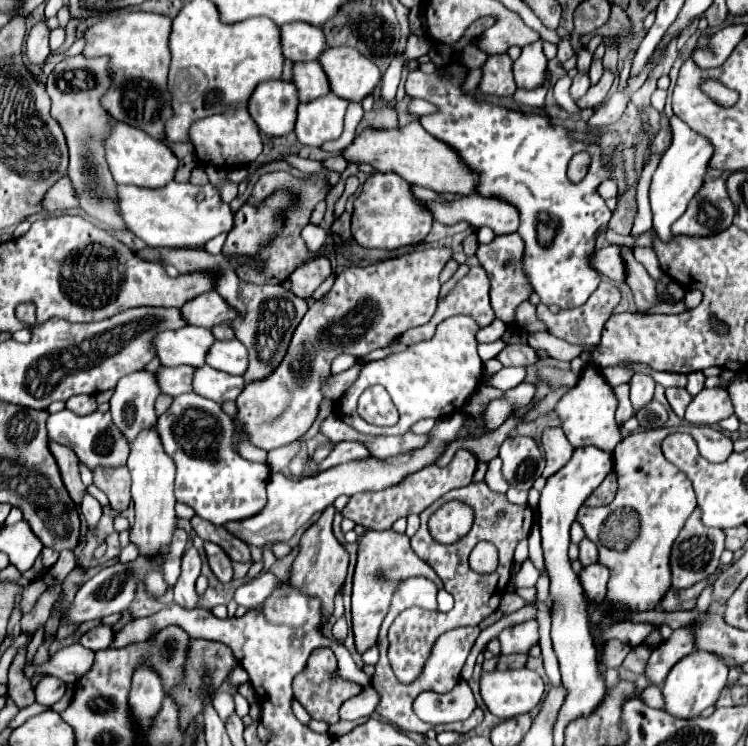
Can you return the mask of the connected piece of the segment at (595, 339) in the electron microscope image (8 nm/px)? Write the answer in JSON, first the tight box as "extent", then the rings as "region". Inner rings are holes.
{"extent":[536,279,620,347],"region":[[[604,279],[604,281],[600,283],[600,287],[592,293],[592,297],[590,297],[582,307],[564,309],[564,311],[560,311],[560,313],[554,315],[554,313],[548,309],[548,305],[540,303],[540,305],[536,307],[536,313],[538,313],[538,319],[546,325],[546,331],[548,331],[548,333],[552,333],[552,335],[556,335],[556,337],[560,337],[560,339],[564,339],[564,341],[568,341],[568,343],[574,343],[574,345],[594,347],[594,345],[600,343],[600,333],[602,333],[602,329],[604,329],[604,323],[606,323],[606,319],[614,313],[614,309],[616,309],[618,303],[620,303],[620,291],[618,291],[618,287],[614,287],[608,279]]]}

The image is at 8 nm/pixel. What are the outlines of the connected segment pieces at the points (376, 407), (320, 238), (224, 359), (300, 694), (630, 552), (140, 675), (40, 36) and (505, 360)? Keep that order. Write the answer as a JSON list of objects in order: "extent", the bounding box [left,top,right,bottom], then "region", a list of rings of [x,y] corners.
[{"extent":[358,385,398,425],"region":[[[379,385],[366,389],[358,401],[358,413],[374,425],[394,425],[398,411],[387,391]]]},{"extent":[302,223,332,251],"region":[[[312,223],[310,225],[306,225],[304,229],[302,229],[302,239],[306,241],[306,245],[308,245],[308,249],[310,251],[318,251],[320,247],[322,247],[322,243],[326,243],[326,239],[330,237],[330,233],[332,231],[324,231],[322,227],[314,227]]]},{"extent":[208,339,248,375],"region":[[[238,339],[216,341],[212,351],[208,351],[208,365],[230,375],[244,375],[248,369],[248,351]]]},{"extent":[294,651,362,723],"region":[[[316,651],[316,659],[310,659],[306,669],[294,677],[294,699],[298,699],[302,703],[302,707],[312,715],[312,719],[318,721],[326,721],[326,723],[338,723],[338,709],[340,705],[354,697],[356,693],[362,691],[362,685],[354,683],[354,681],[344,681],[344,679],[336,679],[332,677],[332,671],[336,669],[336,659],[334,653],[324,653],[324,651]]]},{"extent":[578,425,732,623],"region":[[[680,425],[634,431],[626,435],[614,449],[614,473],[618,475],[618,493],[606,507],[586,507],[578,511],[578,521],[586,537],[596,543],[600,557],[598,563],[610,569],[608,603],[610,611],[594,611],[590,623],[622,621],[626,611],[656,609],[658,601],[670,589],[668,555],[680,529],[690,513],[696,509],[696,497],[688,477],[672,465],[662,453],[662,441],[670,433],[690,433],[698,443],[700,455],[712,463],[726,461],[732,453],[732,441],[718,429],[708,425]]]},{"extent":[130,665,164,729],"region":[[[148,665],[138,667],[134,673],[134,679],[132,679],[130,707],[142,729],[146,729],[150,725],[152,717],[160,709],[162,697],[164,697],[164,689],[162,689],[160,677]]]},{"extent":[26,21,50,65],"region":[[[42,21],[32,27],[32,31],[26,39],[26,57],[30,63],[42,65],[46,61],[46,57],[50,55],[48,35],[50,35],[50,29]]]},{"extent":[496,345,538,367],"region":[[[506,345],[496,355],[496,359],[502,365],[522,365],[522,367],[528,367],[528,365],[534,365],[538,361],[538,355],[536,355],[536,351],[530,345]]]}]

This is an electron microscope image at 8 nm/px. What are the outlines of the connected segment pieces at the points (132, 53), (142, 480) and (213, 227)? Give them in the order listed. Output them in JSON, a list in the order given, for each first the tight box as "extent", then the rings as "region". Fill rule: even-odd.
[{"extent":[84,10,174,139],"region":[[[114,10],[111,16],[92,25],[86,37],[84,55],[108,55],[112,71],[112,87],[104,97],[104,109],[112,119],[128,123],[154,139],[164,139],[166,123],[174,117],[172,95],[168,91],[168,67],[172,61],[168,39],[172,31],[172,19],[152,12],[131,11],[119,13]]]},{"extent":[128,427,176,557],"region":[[[154,427],[140,431],[140,435],[132,443],[132,451],[128,457],[128,469],[132,473],[132,501],[136,507],[136,523],[130,529],[130,541],[140,547],[140,553],[152,557],[170,543],[172,531],[176,527],[176,513],[174,513],[174,475],[176,463],[164,451],[160,435]]]},{"extent":[118,183,234,247],"region":[[[168,183],[162,191],[148,191],[132,185],[118,185],[122,199],[122,215],[128,229],[148,247],[202,247],[210,239],[234,229],[234,213],[222,203],[218,191],[208,183],[204,187],[192,183]]]}]

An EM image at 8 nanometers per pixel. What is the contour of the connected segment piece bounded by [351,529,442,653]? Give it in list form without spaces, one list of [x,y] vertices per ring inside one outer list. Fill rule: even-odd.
[[[392,529],[364,533],[358,545],[358,563],[356,563],[356,571],[353,575],[351,596],[352,631],[358,653],[364,653],[372,645],[376,645],[378,629],[390,609],[398,583],[406,581],[408,577],[420,577],[420,575],[434,581],[436,587],[442,589],[440,577],[432,571],[428,563],[420,561],[420,557],[410,547],[408,535],[400,535]]]

